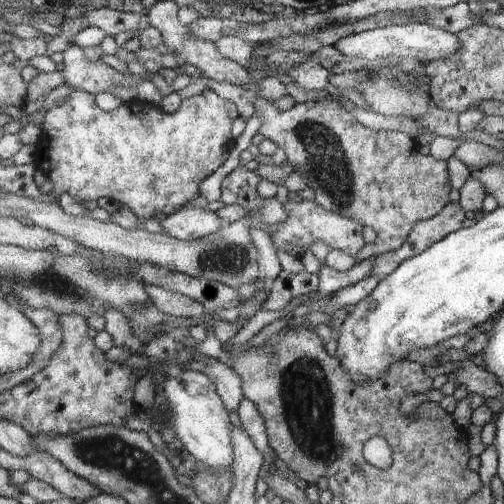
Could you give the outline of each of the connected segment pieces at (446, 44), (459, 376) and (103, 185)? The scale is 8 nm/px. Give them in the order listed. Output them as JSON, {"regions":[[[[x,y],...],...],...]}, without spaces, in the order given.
{"regions":[[[[407,23],[406,25],[391,25],[385,28],[371,29],[362,33],[340,38],[334,47],[343,56],[365,58],[367,61],[377,58],[411,58],[420,62],[437,61],[449,58],[460,49],[459,39],[446,30],[429,26],[427,23]]],[[[470,361],[459,362],[461,369],[455,370],[456,381],[459,387],[463,387],[467,394],[479,395],[484,399],[498,398],[503,392],[499,381],[487,370],[476,366]]],[[[73,89],[59,106],[44,114],[44,121],[41,126],[44,135],[36,144],[34,156],[36,160],[34,163],[51,183],[51,194],[55,194],[55,196],[61,196],[63,192],[67,192],[73,199],[97,200],[98,202],[101,199],[113,198],[117,202],[120,202],[123,207],[129,208],[137,218],[141,221],[144,220],[144,222],[149,220],[151,216],[155,216],[157,212],[162,212],[161,217],[169,216],[175,211],[185,207],[187,202],[193,200],[195,198],[195,192],[197,192],[197,184],[199,184],[203,178],[207,178],[213,170],[217,170],[227,158],[227,154],[229,154],[229,150],[231,150],[231,122],[233,122],[233,118],[237,116],[235,109],[233,103],[227,102],[218,94],[215,94],[214,91],[203,89],[193,96],[184,98],[181,101],[180,108],[177,112],[172,114],[167,114],[167,112],[161,109],[161,107],[158,107],[158,105],[144,101],[131,103],[118,102],[116,111],[110,113],[97,104],[94,94]]]]}

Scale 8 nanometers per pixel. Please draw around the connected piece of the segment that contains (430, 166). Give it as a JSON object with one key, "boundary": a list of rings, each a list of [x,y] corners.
{"boundary":[[[253,93],[251,104],[254,114],[260,120],[258,133],[283,149],[285,159],[292,164],[292,170],[303,172],[307,186],[315,194],[312,200],[326,211],[360,222],[362,226],[369,226],[375,232],[374,242],[357,250],[353,257],[356,264],[369,256],[376,257],[397,250],[417,221],[430,219],[448,203],[447,193],[451,188],[447,180],[446,161],[438,161],[431,158],[431,155],[418,153],[419,146],[406,134],[369,130],[332,98],[295,103],[291,109],[279,111],[273,100]]]}

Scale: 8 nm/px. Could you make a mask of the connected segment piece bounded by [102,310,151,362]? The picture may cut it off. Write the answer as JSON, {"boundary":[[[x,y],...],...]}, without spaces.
{"boundary":[[[107,310],[104,317],[104,330],[112,337],[112,344],[114,347],[127,348],[131,353],[137,353],[142,358],[147,358],[151,361],[149,356],[146,356],[143,349],[143,342],[139,341],[131,333],[131,328],[128,321],[119,310]]]}

